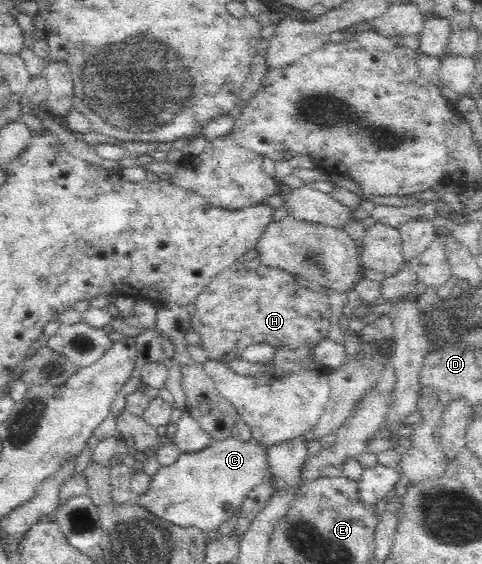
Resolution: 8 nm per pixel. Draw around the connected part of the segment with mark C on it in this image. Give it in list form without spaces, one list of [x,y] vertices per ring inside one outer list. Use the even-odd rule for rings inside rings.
[[[229,436],[223,440],[211,441],[201,450],[181,453],[173,464],[162,466],[152,476],[148,491],[135,499],[135,502],[147,506],[149,511],[173,524],[193,526],[207,533],[215,532],[224,522],[239,514],[247,495],[269,474],[268,448],[253,437],[239,440]]]

